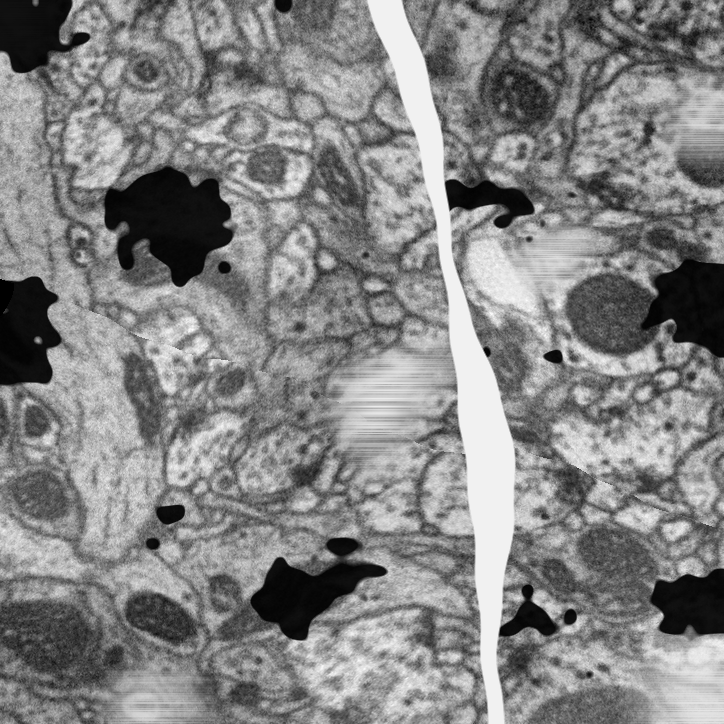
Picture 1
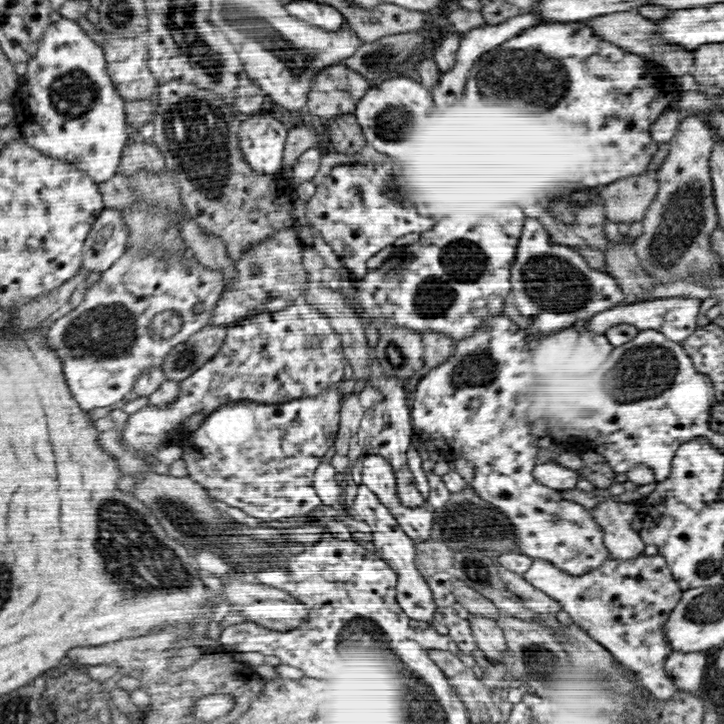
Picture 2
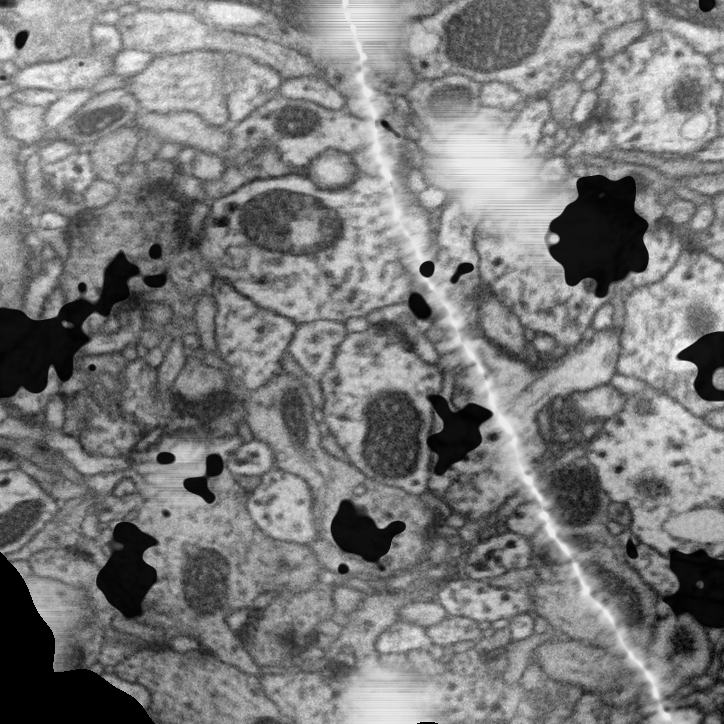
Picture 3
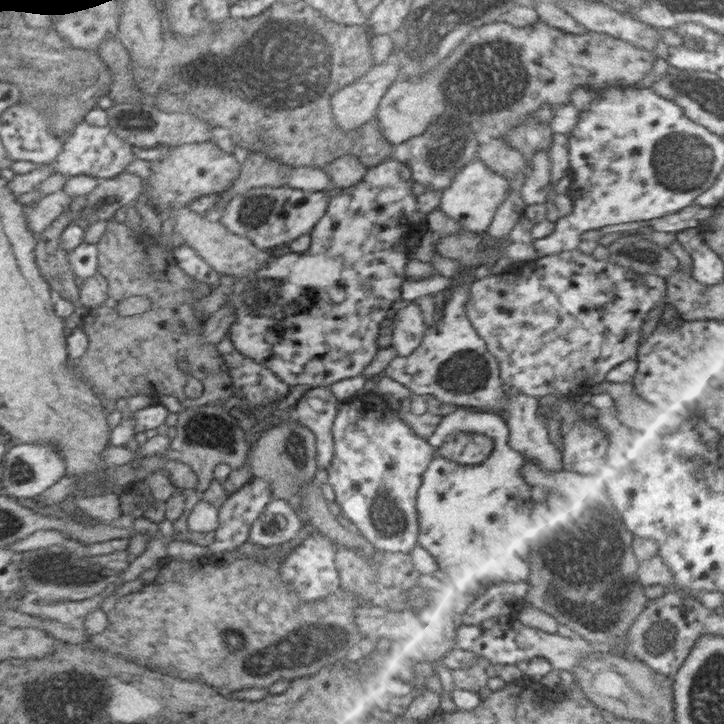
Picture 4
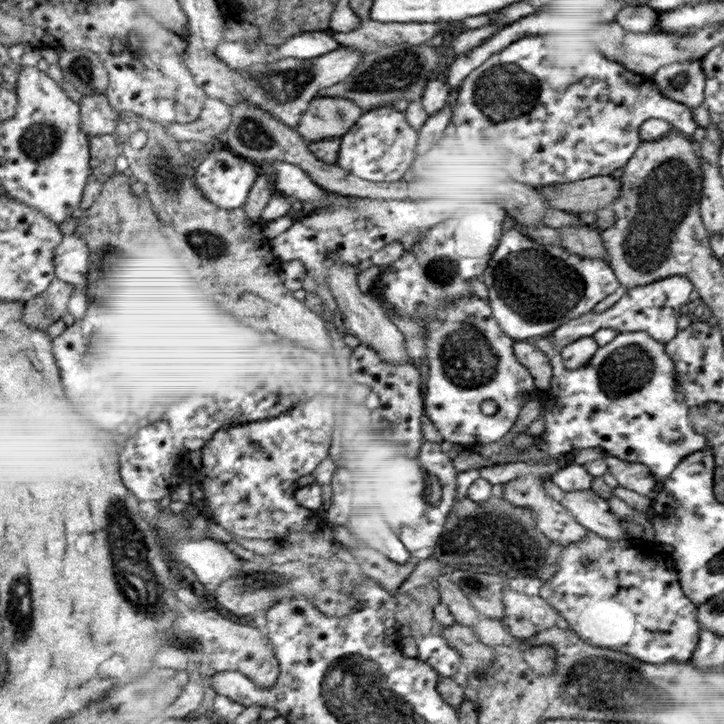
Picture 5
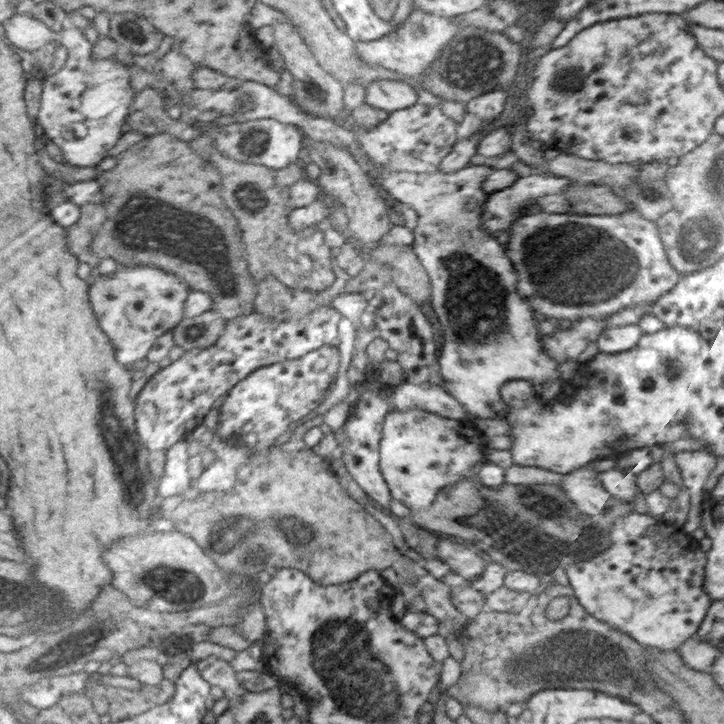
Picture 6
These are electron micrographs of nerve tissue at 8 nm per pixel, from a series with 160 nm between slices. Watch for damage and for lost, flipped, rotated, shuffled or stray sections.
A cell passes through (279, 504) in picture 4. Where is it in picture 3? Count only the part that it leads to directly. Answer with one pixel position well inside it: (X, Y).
(255, 459)

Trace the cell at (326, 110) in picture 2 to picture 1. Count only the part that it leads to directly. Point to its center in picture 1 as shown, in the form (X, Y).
(392, 112)

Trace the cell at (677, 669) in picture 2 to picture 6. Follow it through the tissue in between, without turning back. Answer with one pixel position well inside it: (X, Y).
(720, 621)

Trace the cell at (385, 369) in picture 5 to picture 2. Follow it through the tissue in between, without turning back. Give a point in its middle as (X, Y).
(387, 429)

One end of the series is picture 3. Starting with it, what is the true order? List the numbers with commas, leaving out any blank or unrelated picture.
3, 4, 1, 6, 5, 2

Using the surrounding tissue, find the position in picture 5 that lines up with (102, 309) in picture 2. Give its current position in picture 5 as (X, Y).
(90, 328)

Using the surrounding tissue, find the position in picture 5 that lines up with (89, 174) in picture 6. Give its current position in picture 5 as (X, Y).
(51, 233)

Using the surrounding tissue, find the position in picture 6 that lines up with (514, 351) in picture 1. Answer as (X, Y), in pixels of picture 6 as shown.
(453, 302)

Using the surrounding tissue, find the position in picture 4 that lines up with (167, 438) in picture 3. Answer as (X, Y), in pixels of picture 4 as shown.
(172, 509)

